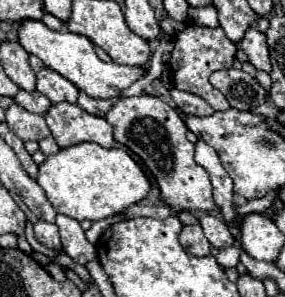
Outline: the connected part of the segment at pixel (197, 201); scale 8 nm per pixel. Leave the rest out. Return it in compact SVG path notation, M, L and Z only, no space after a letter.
M151 94L119 98L107 112L107 122L113 126L113 138L145 162L159 186L161 200L173 212L211 212L215 208L209 174L195 162L195 144L187 140L187 126L175 108Z

